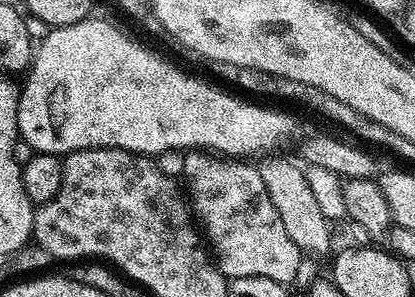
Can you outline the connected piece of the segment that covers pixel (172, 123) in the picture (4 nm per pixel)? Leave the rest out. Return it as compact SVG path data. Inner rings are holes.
M89 17L78 21L74 25L65 27L54 27L49 30L47 37L35 48L31 64L26 72L24 87L19 88L20 100L18 101L18 129L19 138L25 139L33 147L36 153L42 155L59 155L61 157L69 155L71 151L81 151L91 147L117 147L123 151L132 151L136 155L147 155L155 157L163 151L203 151L205 153L215 153L220 157L252 157L248 155L271 156L288 138L292 135L292 119L284 111L275 111L275 106L259 107L259 102L249 101L247 98L235 99L232 95L227 95L224 91L219 91L216 87L211 87L208 83L203 83L200 79L195 79L192 75L187 75L184 71L179 71L176 67L171 67L164 59L159 59L152 51L147 51L144 47L139 47L132 39L127 39L118 28L112 23L107 23L104 19Z

